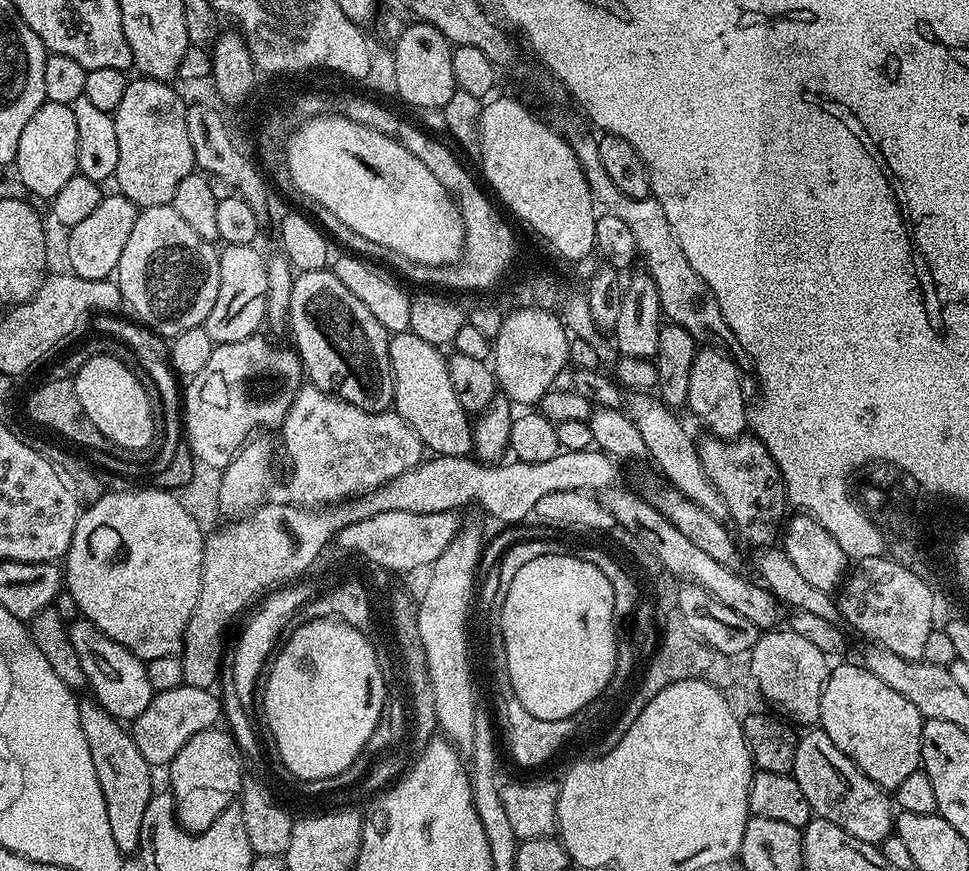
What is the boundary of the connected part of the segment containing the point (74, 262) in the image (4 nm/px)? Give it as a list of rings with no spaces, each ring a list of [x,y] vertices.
[[[105,195],[94,206],[93,212],[82,221],[75,224],[68,235],[68,264],[75,275],[91,280],[107,280],[118,266],[118,258],[122,258],[122,250],[126,246],[126,238],[130,238],[130,230],[134,230],[138,209],[134,202],[125,196]]]

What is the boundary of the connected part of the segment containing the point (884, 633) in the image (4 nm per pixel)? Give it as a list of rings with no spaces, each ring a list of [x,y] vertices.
[[[887,555],[859,561],[847,573],[846,579],[838,589],[840,620],[845,625],[848,623],[858,635],[865,636],[869,645],[885,648],[898,654],[898,658],[906,658],[907,660],[924,659],[926,638],[930,638],[930,634],[934,630],[934,624],[932,624],[932,619],[936,616],[934,601],[936,600],[932,591],[927,588],[925,582],[918,578],[918,575],[912,574],[900,565],[900,562],[889,558]]]

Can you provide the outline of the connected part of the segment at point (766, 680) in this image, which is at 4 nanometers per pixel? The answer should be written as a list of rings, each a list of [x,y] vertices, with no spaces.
[[[775,628],[761,633],[759,642],[749,653],[750,672],[763,696],[775,707],[779,715],[791,723],[804,726],[815,725],[821,714],[821,695],[824,693],[825,683],[828,681],[830,671],[827,653],[820,651],[818,646],[811,644],[806,638],[790,628]]]

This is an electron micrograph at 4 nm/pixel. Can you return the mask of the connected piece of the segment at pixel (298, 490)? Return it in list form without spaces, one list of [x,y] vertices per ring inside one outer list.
[[[311,386],[301,387],[292,399],[286,418],[279,425],[279,432],[284,439],[288,464],[292,467],[288,472],[287,499],[301,508],[339,506],[355,497],[365,496],[378,486],[398,478],[398,474],[410,470],[426,456],[424,443],[396,411],[367,412]]]

